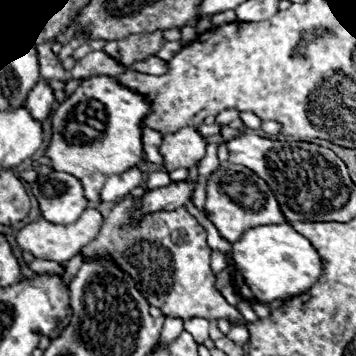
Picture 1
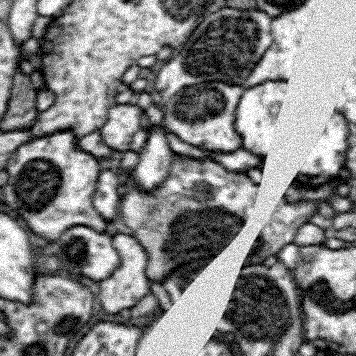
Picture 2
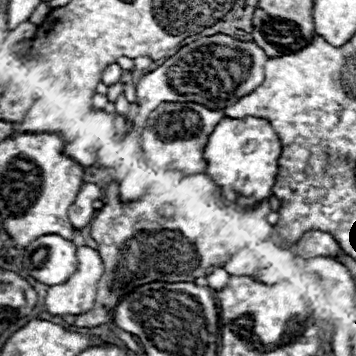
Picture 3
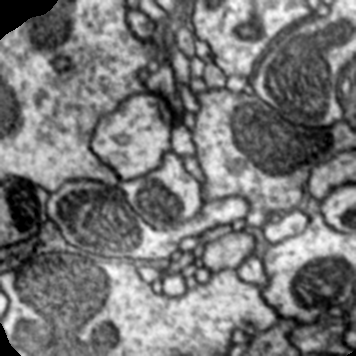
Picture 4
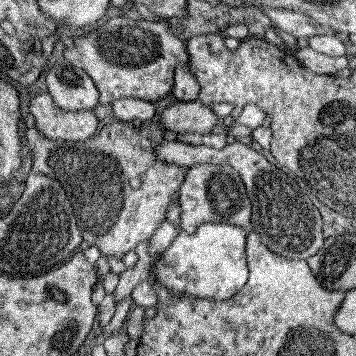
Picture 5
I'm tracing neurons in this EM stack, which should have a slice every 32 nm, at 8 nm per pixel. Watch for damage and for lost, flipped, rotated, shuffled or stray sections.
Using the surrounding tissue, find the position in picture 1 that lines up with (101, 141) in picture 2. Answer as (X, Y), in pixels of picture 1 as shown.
(158, 144)

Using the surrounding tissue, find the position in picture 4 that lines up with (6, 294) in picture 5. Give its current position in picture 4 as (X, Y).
(291, 5)

